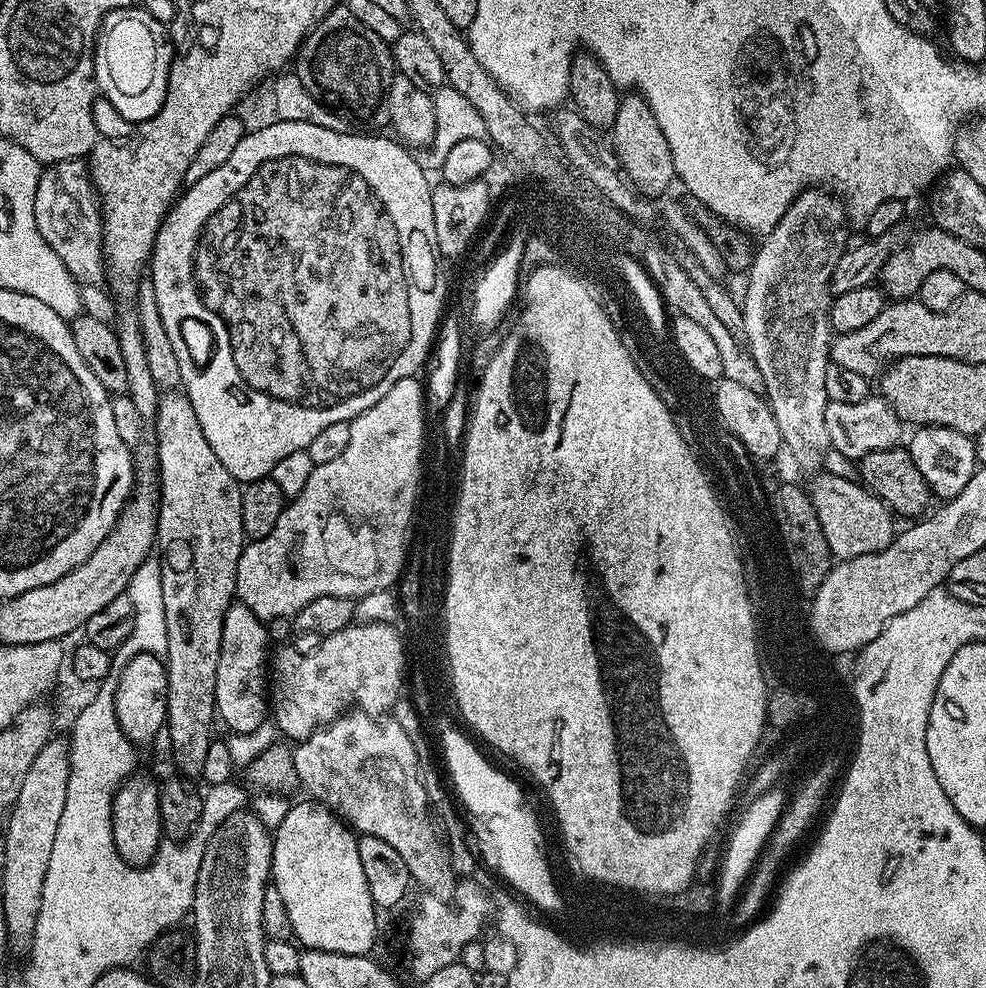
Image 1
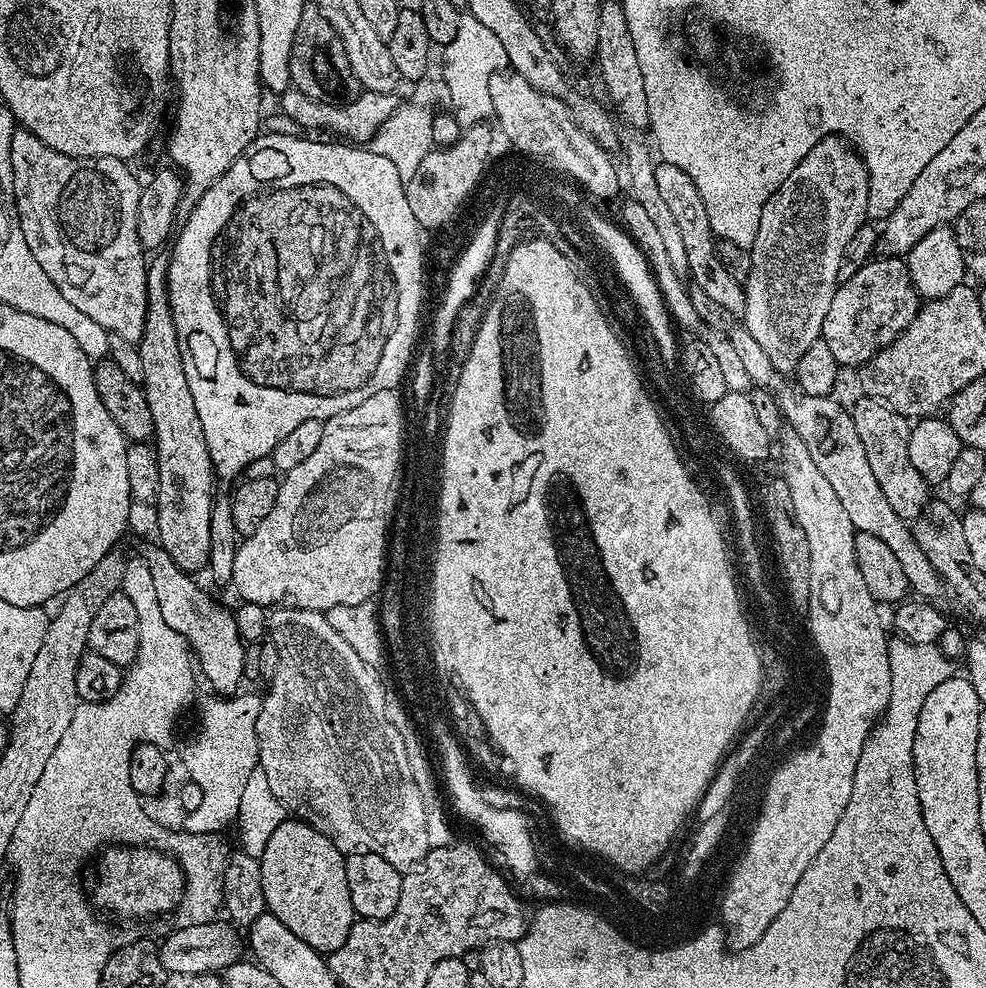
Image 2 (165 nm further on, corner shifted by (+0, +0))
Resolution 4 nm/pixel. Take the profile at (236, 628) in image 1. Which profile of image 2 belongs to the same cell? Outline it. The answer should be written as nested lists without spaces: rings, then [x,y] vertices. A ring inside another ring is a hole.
[[[146,540],[142,541],[138,546],[140,552],[138,552],[139,559],[143,560],[143,562],[146,564],[147,568],[150,570],[150,578],[153,579],[154,583],[154,592],[155,597],[158,598],[158,604],[159,604],[159,610],[162,613],[162,620],[166,622],[166,626],[169,626],[171,629],[176,629],[178,633],[182,634],[185,639],[188,641],[189,645],[191,646],[191,649],[194,651],[197,665],[202,668],[200,669],[201,675],[205,676],[205,678],[208,680],[209,684],[217,691],[215,692],[217,695],[220,696],[232,696],[235,695],[239,689],[238,686],[244,676],[244,670],[246,668],[246,650],[244,647],[246,647],[246,642],[243,638],[243,636],[240,633],[240,627],[237,624],[235,613],[233,612],[233,609],[230,607],[229,609],[226,608],[224,605],[216,602],[210,595],[206,594],[193,580],[195,580],[189,573],[186,573],[181,570],[178,565],[173,562],[173,559],[170,558],[170,554],[166,552],[166,550],[161,547],[161,545],[157,542],[152,540],[152,542],[148,542]]]

